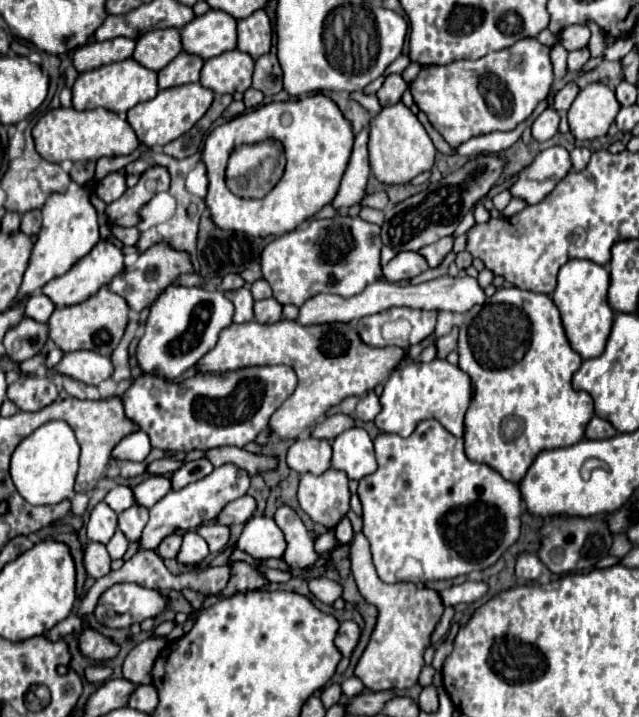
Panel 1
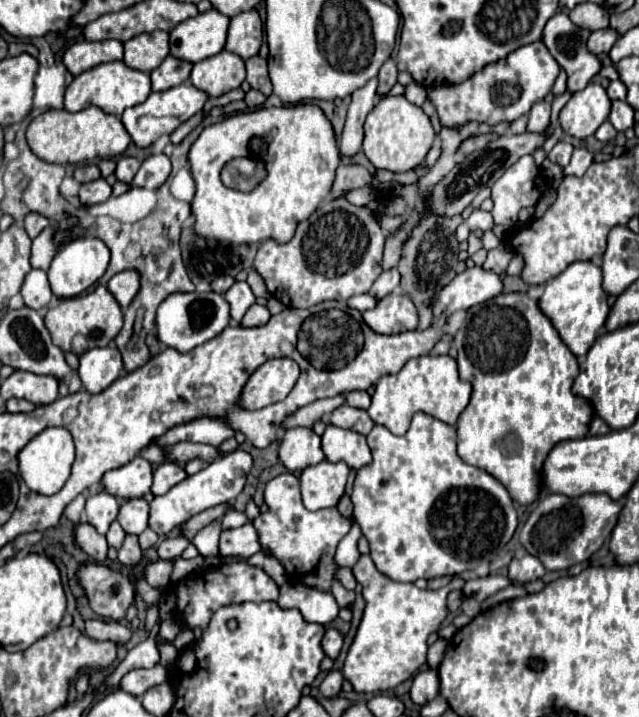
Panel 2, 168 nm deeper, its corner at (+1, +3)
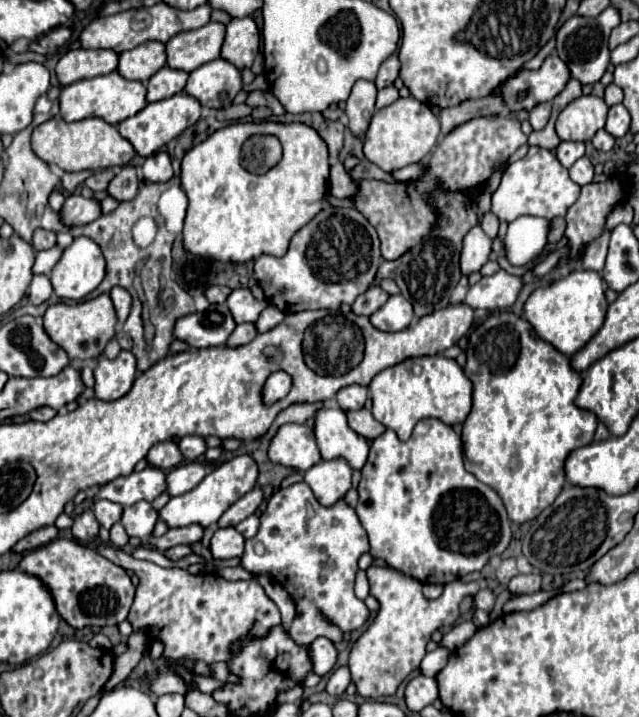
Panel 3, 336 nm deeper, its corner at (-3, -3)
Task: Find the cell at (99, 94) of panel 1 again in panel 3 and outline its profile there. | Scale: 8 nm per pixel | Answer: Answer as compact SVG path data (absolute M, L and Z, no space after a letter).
M117 71L101 75L101 77L91 77L91 79L81 79L75 81L67 87L63 87L59 103L61 103L61 117L65 121L81 121L87 117L101 117L111 125L117 125L125 121L127 117L133 117L147 105L147 89L141 81L129 81L121 77Z

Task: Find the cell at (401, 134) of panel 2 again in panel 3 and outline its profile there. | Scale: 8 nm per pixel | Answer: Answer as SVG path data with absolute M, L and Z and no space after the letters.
M413 97L397 99L395 103L379 109L373 115L369 131L365 135L365 157L383 171L393 173L411 163L419 163L435 147L437 137L439 137L439 117L433 115L425 103Z

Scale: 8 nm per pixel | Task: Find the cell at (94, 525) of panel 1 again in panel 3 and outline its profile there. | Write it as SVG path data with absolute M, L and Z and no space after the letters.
M101 499L99 503L93 505L93 513L95 513L95 519L99 521L101 527L111 529L111 525L121 519L123 507L119 503L107 503L105 499Z

